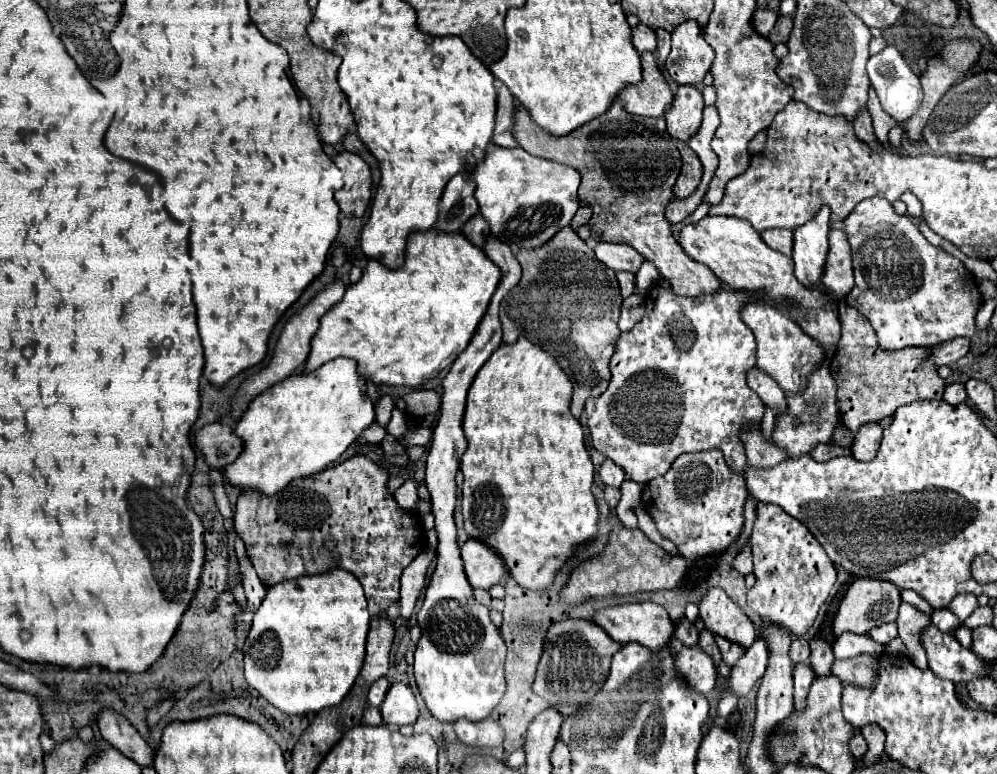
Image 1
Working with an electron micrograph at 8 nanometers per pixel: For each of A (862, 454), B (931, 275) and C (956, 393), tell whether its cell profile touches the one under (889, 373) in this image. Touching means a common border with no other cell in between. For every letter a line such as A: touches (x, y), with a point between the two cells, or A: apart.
A: touches (865, 422)
B: touches (875, 332)
C: touches (943, 391)

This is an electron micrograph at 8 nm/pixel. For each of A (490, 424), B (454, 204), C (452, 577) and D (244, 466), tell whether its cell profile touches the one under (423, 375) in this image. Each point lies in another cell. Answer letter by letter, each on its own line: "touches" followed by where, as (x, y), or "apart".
A: apart
B: touches (446, 233)
C: touches (488, 303)
D: touches (334, 359)

